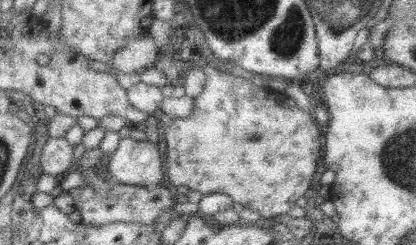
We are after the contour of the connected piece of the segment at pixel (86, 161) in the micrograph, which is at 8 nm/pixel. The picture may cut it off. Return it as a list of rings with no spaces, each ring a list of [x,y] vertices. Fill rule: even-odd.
[[[98,148],[86,149],[77,164],[76,168],[82,174],[84,185],[68,191],[74,204],[74,217],[77,221],[92,227],[114,222],[153,225],[156,217],[172,209],[174,199],[166,189],[166,185],[140,187],[107,182],[100,178],[94,167],[103,158],[104,154]]]

